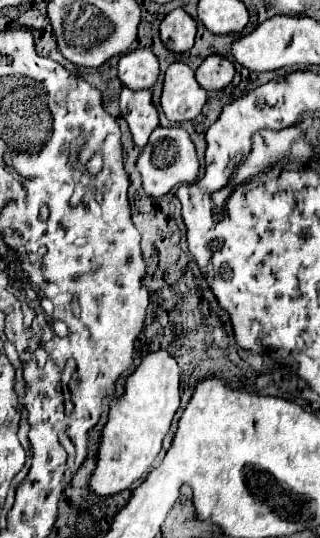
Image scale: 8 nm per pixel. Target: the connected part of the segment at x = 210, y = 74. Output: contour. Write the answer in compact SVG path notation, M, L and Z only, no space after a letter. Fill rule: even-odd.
M208 56L196 70L196 80L204 90L222 90L234 78L234 64L222 56Z

